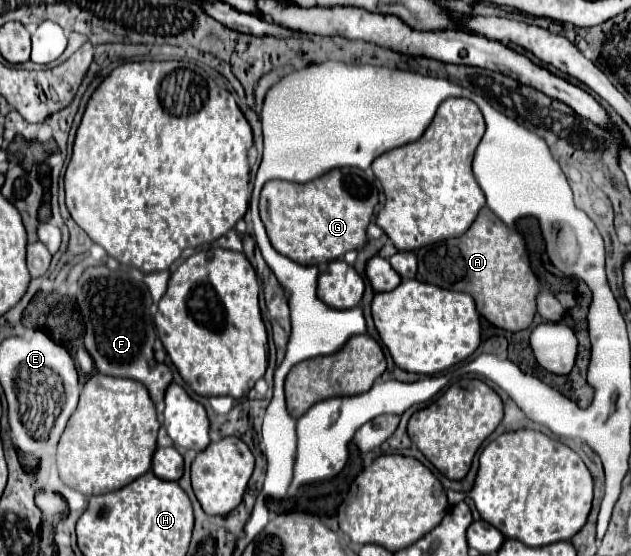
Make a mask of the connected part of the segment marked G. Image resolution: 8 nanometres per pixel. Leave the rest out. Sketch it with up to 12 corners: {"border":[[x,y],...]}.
{"border":[[372,174],[272,180],[266,232],[306,266],[364,246]]}

